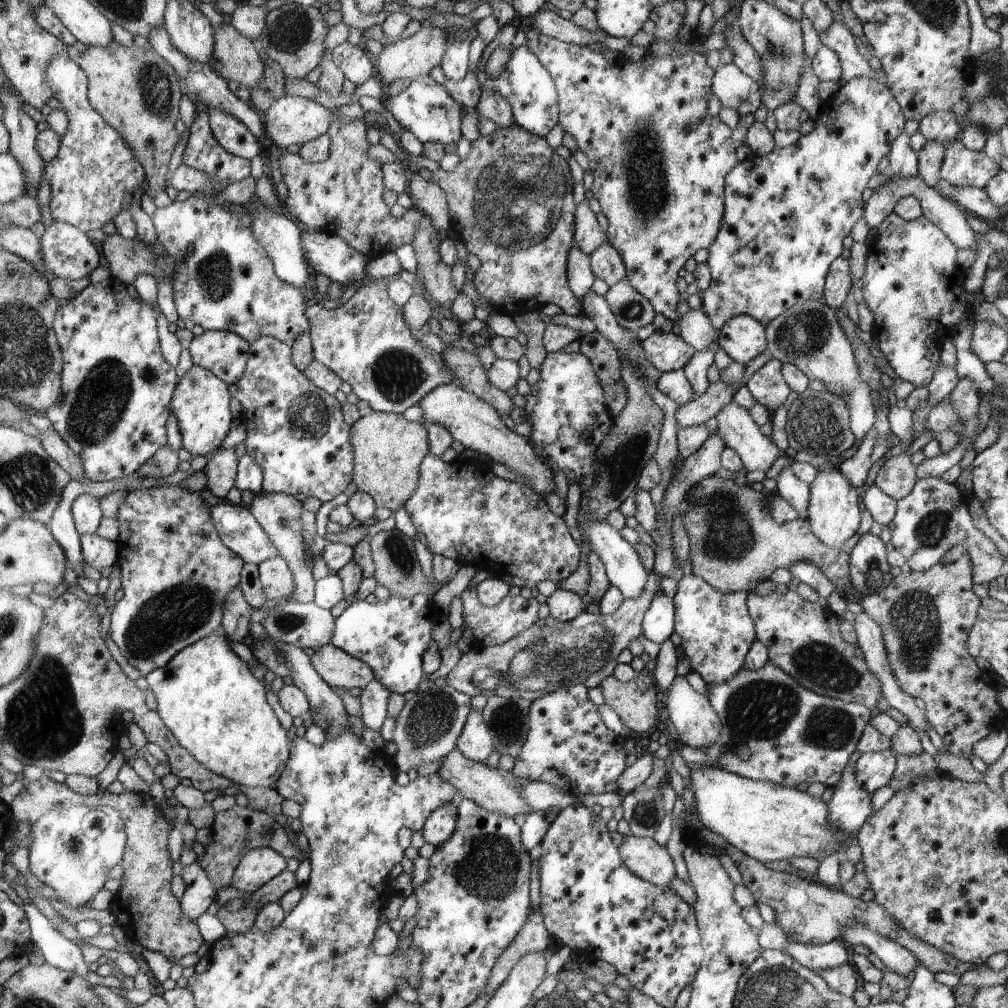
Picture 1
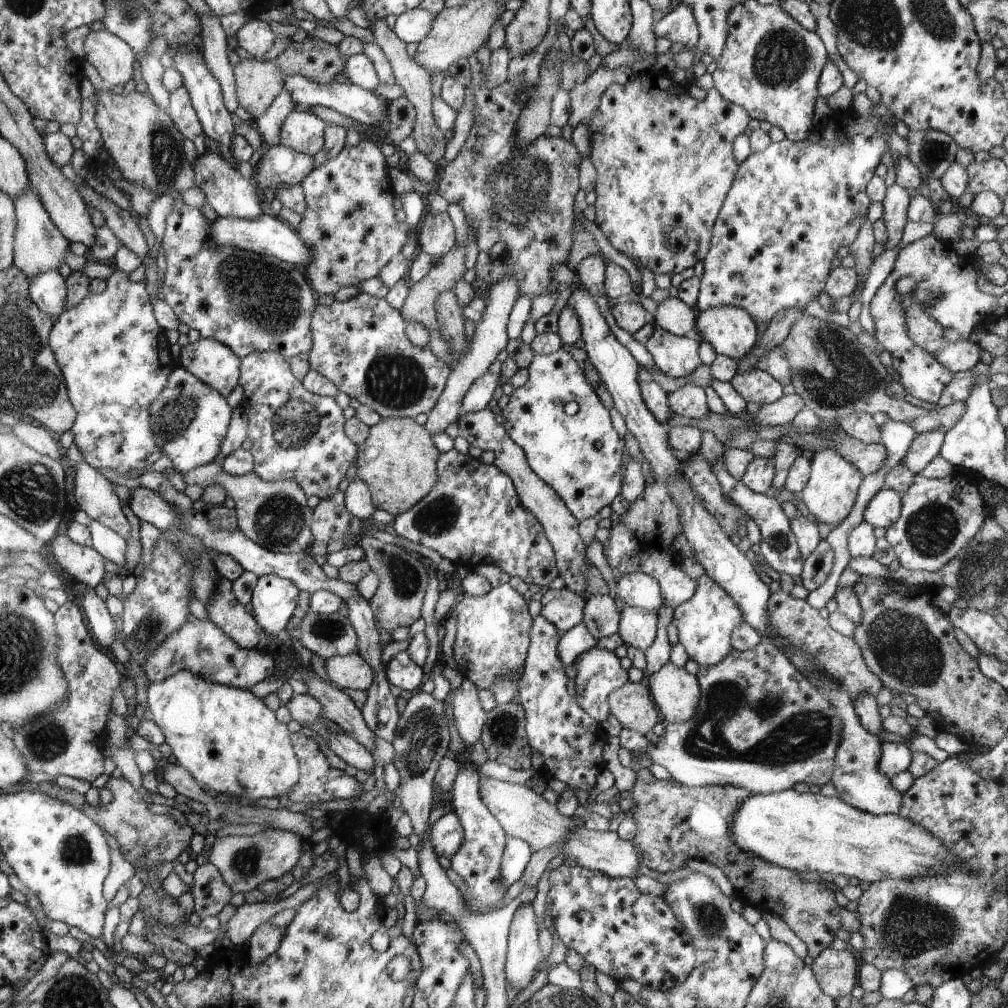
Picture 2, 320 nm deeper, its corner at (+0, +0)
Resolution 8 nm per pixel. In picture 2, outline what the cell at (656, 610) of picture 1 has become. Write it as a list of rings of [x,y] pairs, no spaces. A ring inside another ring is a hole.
[[[626,607],[621,613],[618,634],[626,647],[646,651],[656,639],[657,614],[637,607]]]

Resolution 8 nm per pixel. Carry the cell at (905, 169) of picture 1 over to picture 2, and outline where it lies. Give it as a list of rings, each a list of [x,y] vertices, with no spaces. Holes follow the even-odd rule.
[[[897,183],[887,188],[884,201],[884,214],[882,220],[886,225],[888,240],[884,244],[885,249],[895,250],[899,248],[903,231],[907,222],[907,209],[909,206],[910,192]]]

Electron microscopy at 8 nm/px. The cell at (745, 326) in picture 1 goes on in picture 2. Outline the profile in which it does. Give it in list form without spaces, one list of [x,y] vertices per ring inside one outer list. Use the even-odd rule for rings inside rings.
[[[731,305],[698,311],[695,323],[695,329],[702,336],[702,342],[708,342],[717,355],[726,355],[738,362],[757,346],[757,326],[746,310]]]

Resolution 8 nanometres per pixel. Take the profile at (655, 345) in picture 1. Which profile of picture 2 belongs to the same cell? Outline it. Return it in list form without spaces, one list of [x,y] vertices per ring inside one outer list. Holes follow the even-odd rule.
[[[656,327],[645,347],[652,354],[655,369],[668,377],[685,378],[702,365],[698,357],[699,345],[696,340],[672,335]]]

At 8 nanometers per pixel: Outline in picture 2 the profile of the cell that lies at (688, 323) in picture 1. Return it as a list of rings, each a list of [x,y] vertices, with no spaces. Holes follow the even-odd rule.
[[[669,297],[663,303],[658,303],[658,310],[653,318],[656,327],[682,337],[695,328],[697,314],[698,310],[690,308],[677,297]]]

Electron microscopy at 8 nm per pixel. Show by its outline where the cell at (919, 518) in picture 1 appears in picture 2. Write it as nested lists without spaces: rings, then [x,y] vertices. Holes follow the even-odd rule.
[[[957,472],[940,479],[928,479],[921,475],[914,475],[912,485],[901,494],[900,518],[892,522],[892,526],[888,526],[888,529],[885,530],[885,538],[904,569],[938,572],[952,558],[958,557],[972,538],[976,538],[976,534],[980,532],[987,518],[986,507],[977,485],[970,484],[964,476],[960,476]]]

